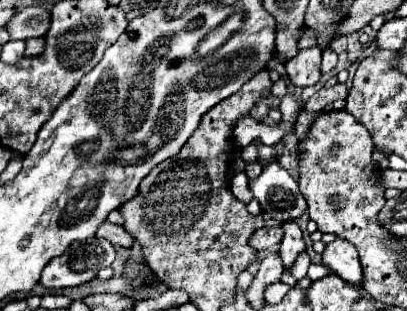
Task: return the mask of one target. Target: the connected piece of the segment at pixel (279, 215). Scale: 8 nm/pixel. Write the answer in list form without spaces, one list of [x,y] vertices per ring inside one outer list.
[[[278,161],[268,163],[256,181],[250,181],[250,189],[258,199],[262,213],[278,221],[298,219],[306,211],[306,199],[298,189],[298,181],[280,167]]]

